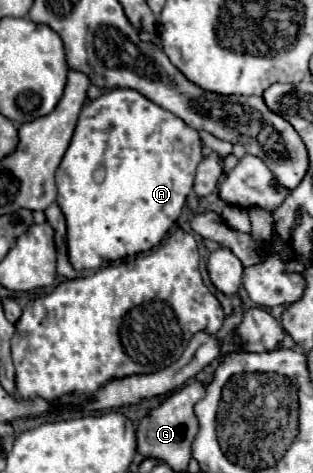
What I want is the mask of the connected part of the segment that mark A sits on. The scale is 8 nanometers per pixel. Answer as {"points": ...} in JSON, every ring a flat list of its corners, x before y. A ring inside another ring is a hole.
{"points":[[113,88,105,94,101,94,99,98,95,98,91,104,87,104,81,114,79,114,79,122,75,126,75,132,73,132,73,138,71,138,71,144,55,172,55,182,57,182,57,190,59,190,59,196,57,196,57,204,59,208,63,210,63,216,67,220,67,250,69,250,69,262,75,270,99,270,103,264,107,262,113,262,113,260,119,260,119,258,125,258,125,256,133,256,133,254,139,254,139,252,149,252,153,246,157,246,163,236,167,234,167,230,175,224,175,220,179,218,183,206,185,206,185,200,189,196,189,192,193,190,193,178,195,178,195,168,197,164,203,160,203,152,201,152,201,140,199,140,199,134,187,126,181,118,177,118,175,114,163,110,161,106,153,104,151,100,147,100,143,94,139,94,137,90,131,90,131,88],[103,166,105,168,105,176,101,182,95,182,93,174,95,170]]}

